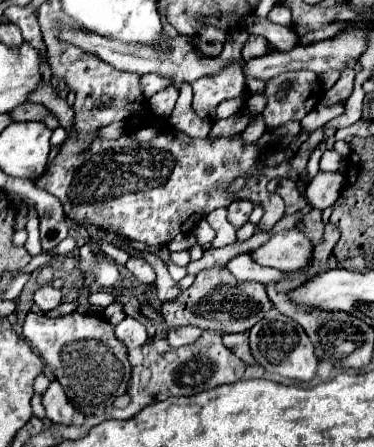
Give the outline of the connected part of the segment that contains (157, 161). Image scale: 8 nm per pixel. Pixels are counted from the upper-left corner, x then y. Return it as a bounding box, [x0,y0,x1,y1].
[35,128,310,246]

